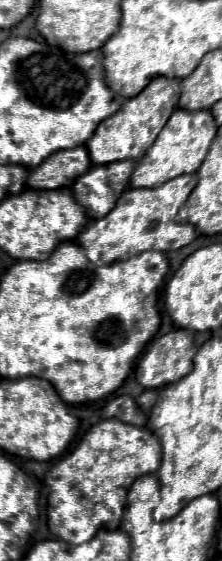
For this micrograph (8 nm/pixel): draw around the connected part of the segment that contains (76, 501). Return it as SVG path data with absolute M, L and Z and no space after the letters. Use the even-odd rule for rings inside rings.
M103 420L95 424L79 442L79 446L65 458L53 464L53 468L47 472L44 482L49 488L49 530L69 542L69 544L83 544L89 542L108 523L107 529L117 528L125 510L125 498L131 484L145 474L157 472L161 464L161 448L159 440L155 440L155 434L147 428L137 428L119 420Z

